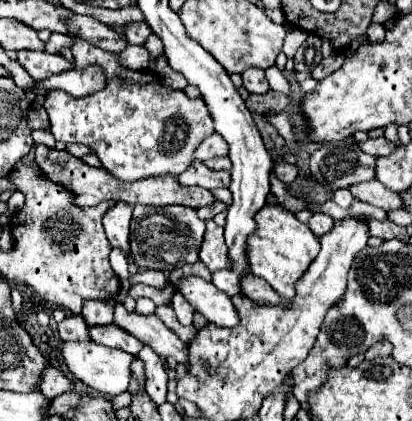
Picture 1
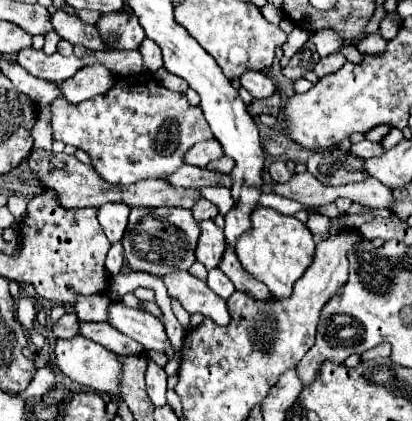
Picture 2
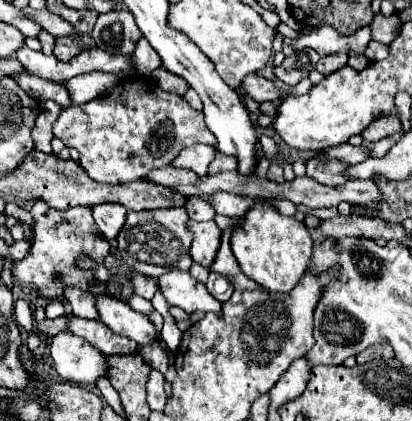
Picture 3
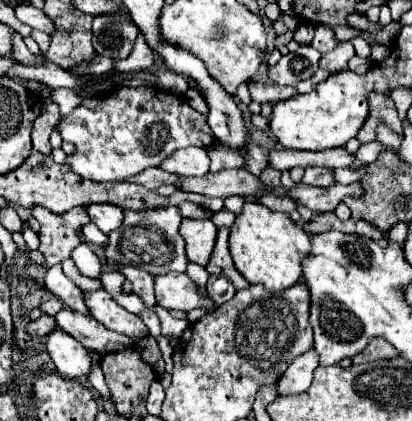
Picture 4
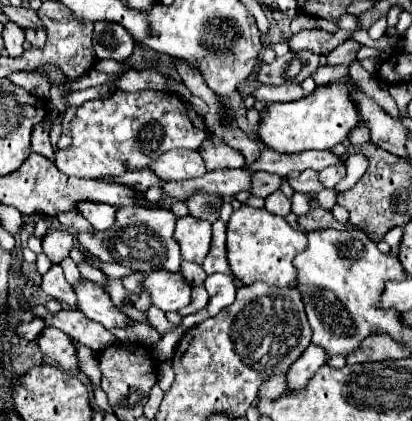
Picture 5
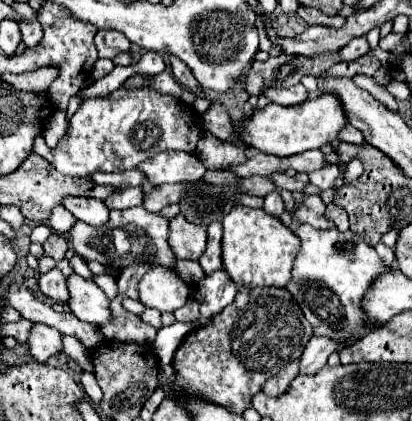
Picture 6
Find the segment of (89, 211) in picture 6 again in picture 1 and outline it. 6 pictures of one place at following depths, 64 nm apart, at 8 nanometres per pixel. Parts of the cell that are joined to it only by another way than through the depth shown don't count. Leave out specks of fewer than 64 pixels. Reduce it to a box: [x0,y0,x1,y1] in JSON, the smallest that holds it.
[102,204,132,254]

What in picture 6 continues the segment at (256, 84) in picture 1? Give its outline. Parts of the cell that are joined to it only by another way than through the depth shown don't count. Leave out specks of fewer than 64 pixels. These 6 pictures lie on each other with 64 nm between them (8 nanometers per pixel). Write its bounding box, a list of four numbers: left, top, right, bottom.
[264,84,316,106]

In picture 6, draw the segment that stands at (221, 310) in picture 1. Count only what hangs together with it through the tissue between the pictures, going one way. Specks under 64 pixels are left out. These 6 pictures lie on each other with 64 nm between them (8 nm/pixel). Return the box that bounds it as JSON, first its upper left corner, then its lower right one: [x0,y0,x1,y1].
[138,266,192,312]

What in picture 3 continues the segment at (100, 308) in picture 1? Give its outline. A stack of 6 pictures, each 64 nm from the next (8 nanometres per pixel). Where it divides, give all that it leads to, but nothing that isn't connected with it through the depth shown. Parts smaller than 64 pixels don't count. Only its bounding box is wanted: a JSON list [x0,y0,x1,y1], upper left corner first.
[62,286,96,318]

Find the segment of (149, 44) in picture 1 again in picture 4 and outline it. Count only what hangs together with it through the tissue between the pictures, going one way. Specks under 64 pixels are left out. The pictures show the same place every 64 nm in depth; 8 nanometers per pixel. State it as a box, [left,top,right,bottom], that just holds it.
[114,34,154,72]

